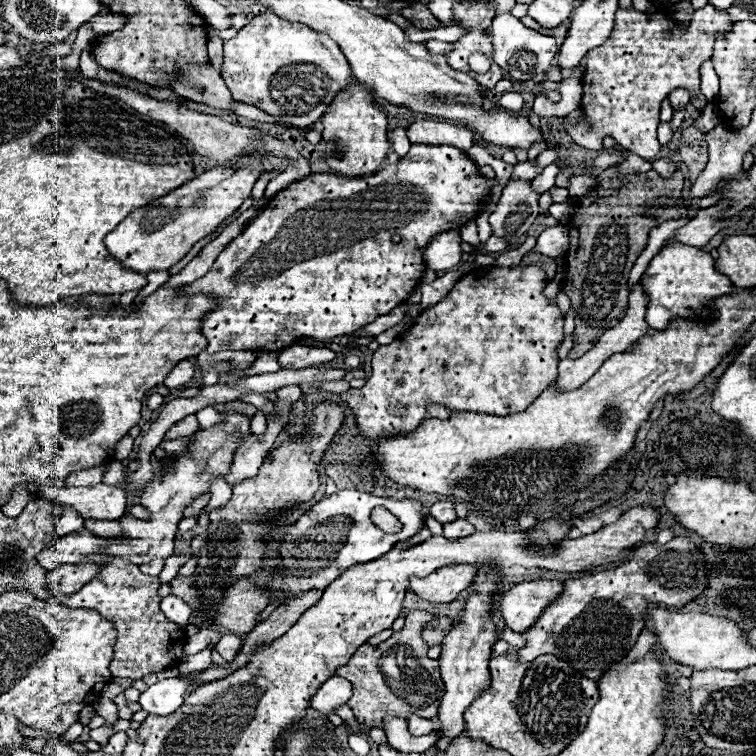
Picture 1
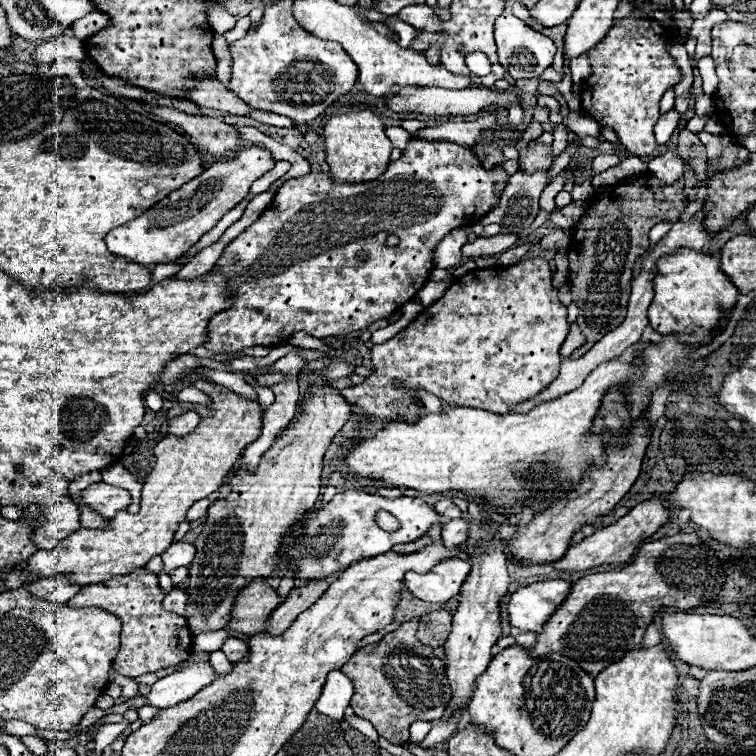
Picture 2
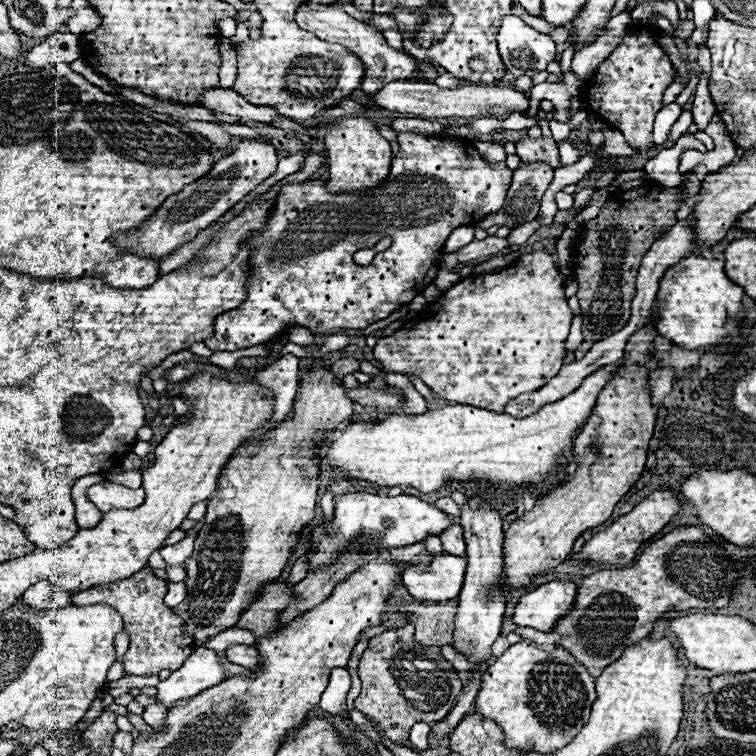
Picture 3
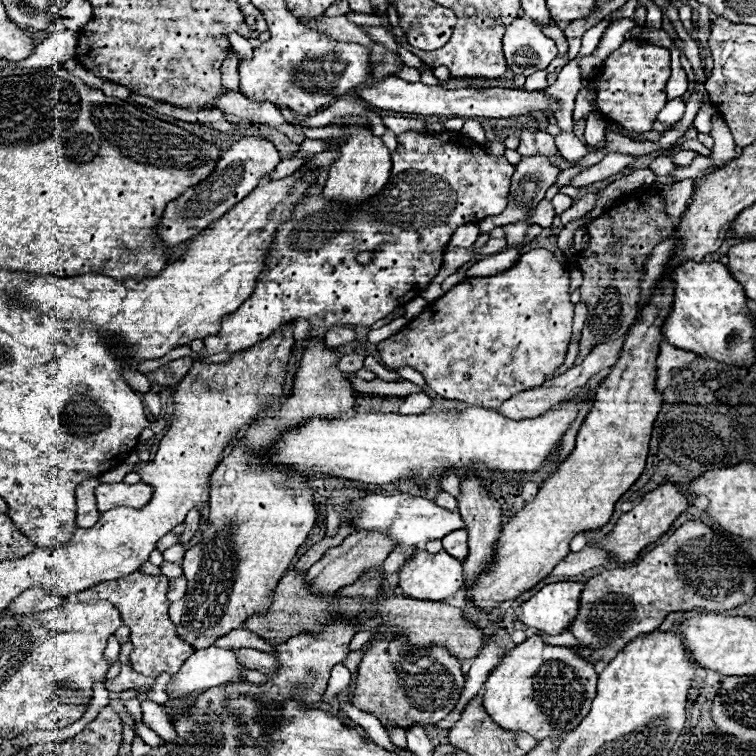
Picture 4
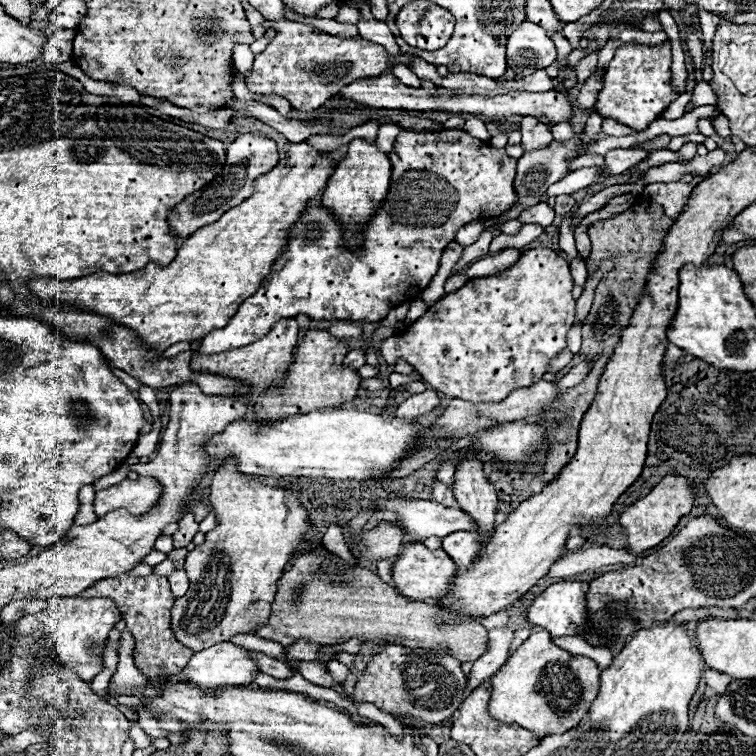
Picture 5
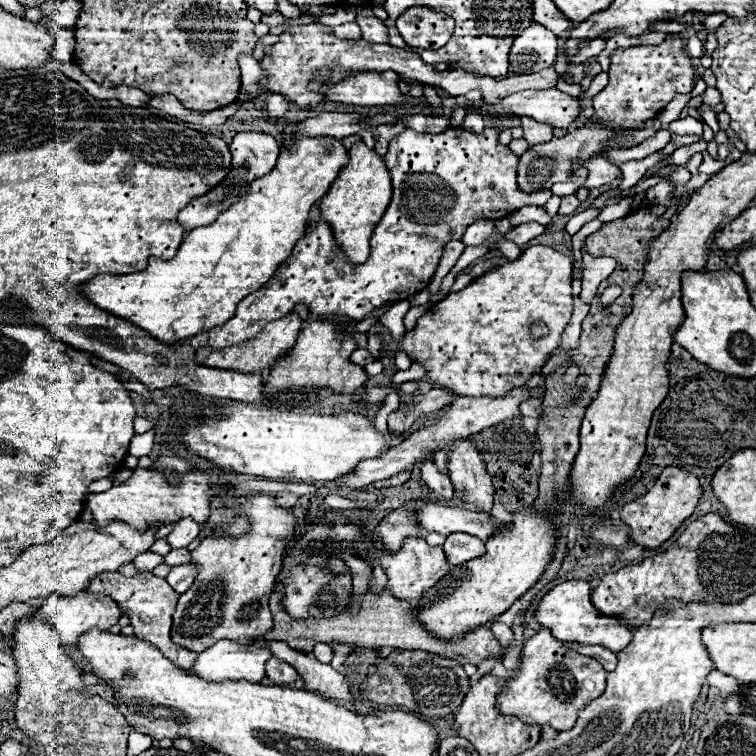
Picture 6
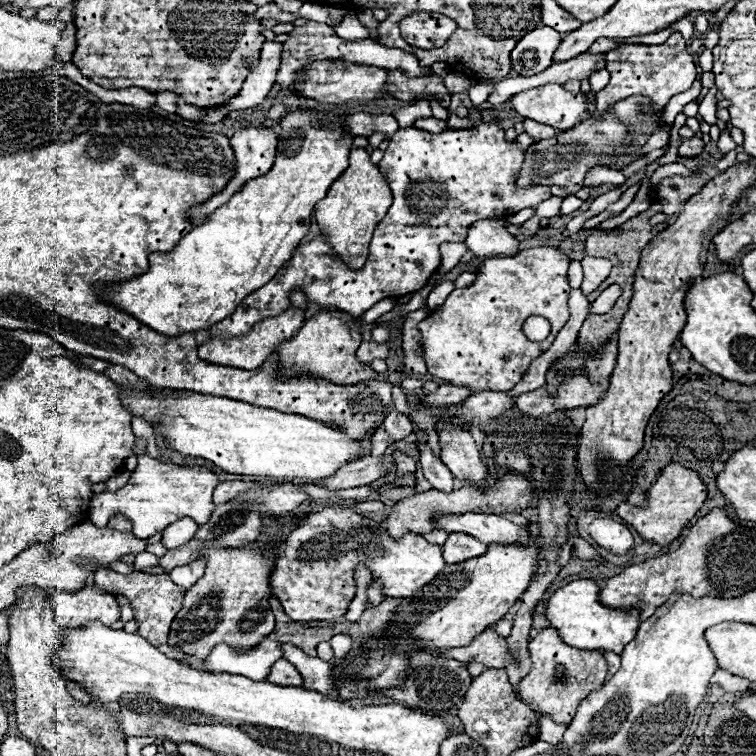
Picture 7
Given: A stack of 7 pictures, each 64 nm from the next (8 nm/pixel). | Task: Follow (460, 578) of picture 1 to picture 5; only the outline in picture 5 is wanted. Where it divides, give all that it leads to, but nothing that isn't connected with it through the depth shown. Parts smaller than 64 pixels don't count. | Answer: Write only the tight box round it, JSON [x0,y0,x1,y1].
[392,544,458,600]

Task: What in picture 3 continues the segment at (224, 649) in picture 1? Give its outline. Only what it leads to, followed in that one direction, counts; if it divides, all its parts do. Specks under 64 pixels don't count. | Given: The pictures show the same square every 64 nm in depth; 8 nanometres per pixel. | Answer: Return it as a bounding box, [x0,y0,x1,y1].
[226,644,260,668]

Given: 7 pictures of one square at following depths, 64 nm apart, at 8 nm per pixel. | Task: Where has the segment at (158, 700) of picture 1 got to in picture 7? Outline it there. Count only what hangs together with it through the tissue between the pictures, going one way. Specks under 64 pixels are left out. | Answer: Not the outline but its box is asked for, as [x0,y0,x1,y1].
[200,638,282,680]

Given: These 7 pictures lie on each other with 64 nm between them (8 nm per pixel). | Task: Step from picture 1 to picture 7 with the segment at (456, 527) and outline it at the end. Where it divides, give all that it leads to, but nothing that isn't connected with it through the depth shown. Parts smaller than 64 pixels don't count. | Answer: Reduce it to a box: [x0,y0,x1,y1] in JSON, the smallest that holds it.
[444,532,486,564]

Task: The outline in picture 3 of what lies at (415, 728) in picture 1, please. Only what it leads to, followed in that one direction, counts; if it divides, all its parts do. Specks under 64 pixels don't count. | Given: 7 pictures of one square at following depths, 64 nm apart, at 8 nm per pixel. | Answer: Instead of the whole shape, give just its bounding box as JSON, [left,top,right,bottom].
[410,722,430,750]

